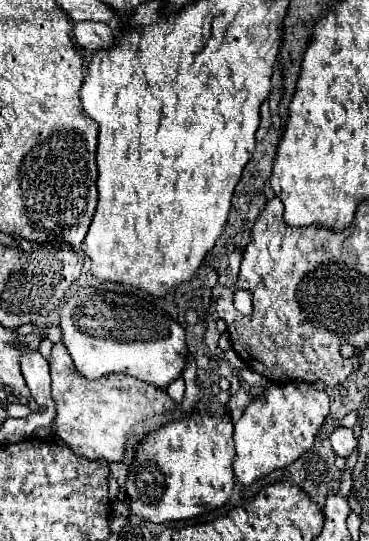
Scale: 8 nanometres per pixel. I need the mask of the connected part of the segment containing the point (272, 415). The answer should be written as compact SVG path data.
M306 382L294 384L272 384L266 392L252 400L242 418L234 424L234 444L236 444L236 460L234 474L244 484L250 486L256 480L268 476L278 468L286 468L300 454L314 446L316 434L324 424L330 412L328 394L318 392Z

